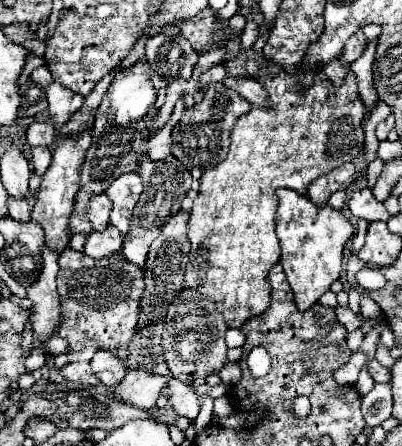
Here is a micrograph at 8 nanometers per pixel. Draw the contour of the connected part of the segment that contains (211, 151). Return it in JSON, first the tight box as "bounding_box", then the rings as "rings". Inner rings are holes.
{"bounding_box":[171,82,251,178],"rings":[[[221,82],[211,84],[205,90],[203,100],[191,108],[185,108],[179,124],[173,128],[171,152],[175,154],[177,160],[181,160],[189,168],[193,178],[201,178],[203,170],[207,170],[209,166],[213,166],[225,158],[233,124],[247,110],[251,110],[251,104],[245,98],[241,98],[235,90],[229,90]]]}

